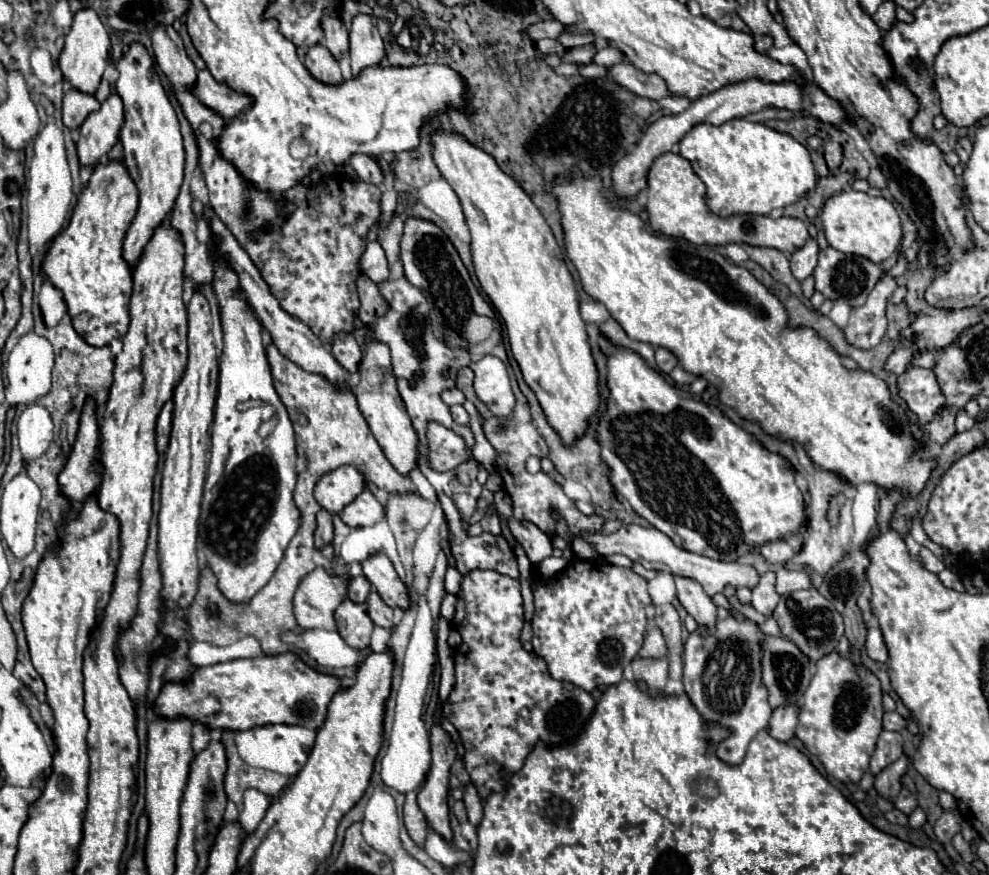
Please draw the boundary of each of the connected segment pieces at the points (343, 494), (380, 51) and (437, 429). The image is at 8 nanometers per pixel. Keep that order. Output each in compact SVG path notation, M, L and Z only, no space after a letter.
M342 465L334 469L332 473L324 473L316 487L314 487L314 497L316 501L328 509L330 513L342 511L358 491L364 491L366 479L352 467L352 465Z
M358 13L350 25L350 57L352 75L358 75L362 67L378 65L384 59L384 41L378 33L378 19L366 13Z
M430 421L427 426L428 465L434 471L450 471L458 467L458 463L466 461L466 445L464 440L452 430Z

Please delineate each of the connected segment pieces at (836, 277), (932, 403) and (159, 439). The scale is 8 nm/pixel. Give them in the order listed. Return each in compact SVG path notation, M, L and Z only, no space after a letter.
M826 247L820 251L818 265L814 269L814 279L816 279L816 291L820 291L826 299L848 299L852 307L862 305L866 301L866 295L874 289L876 281L882 277L882 269L872 263L866 257L860 255L850 255L850 253L840 253L832 247Z
M922 367L910 369L912 371L902 373L896 381L898 395L906 401L908 409L918 417L918 423L924 425L936 415L938 409L944 407L946 399L932 369Z
M168 401L164 407L162 407L162 413L158 417L158 423L156 423L156 445L158 445L158 451L164 453L168 449L168 439L170 439L170 431L172 431L172 401Z

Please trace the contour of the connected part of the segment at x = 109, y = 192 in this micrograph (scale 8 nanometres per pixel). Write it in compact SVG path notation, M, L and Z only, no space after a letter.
M108 161L98 163L86 189L80 193L68 227L58 233L46 251L46 257L42 261L42 275L62 291L62 297L68 305L68 313L72 317L72 325L94 347L104 347L116 337L124 337L130 325L130 293L132 293L132 269L122 257L122 241L124 235L136 215L138 209L138 189L134 187L134 181L128 177L124 165L120 161Z

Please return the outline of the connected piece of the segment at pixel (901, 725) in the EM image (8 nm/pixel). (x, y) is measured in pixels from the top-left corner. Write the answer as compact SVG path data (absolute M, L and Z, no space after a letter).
M896 711L884 713L884 727L888 731L902 731L902 729L906 729L906 719L900 717Z

